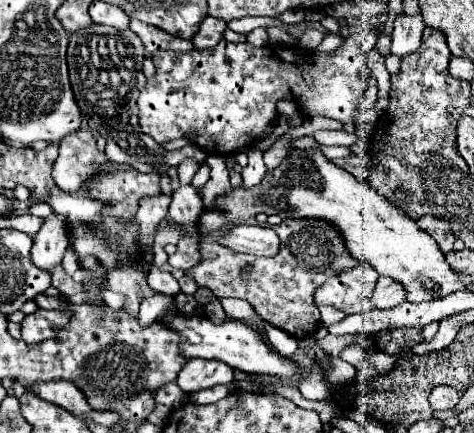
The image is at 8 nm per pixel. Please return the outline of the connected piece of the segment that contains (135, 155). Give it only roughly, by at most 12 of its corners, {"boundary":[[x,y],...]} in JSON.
{"boundary":[[104,25],[70,33],[68,75],[88,129],[132,169],[208,153],[166,151],[138,123],[144,43]]}

